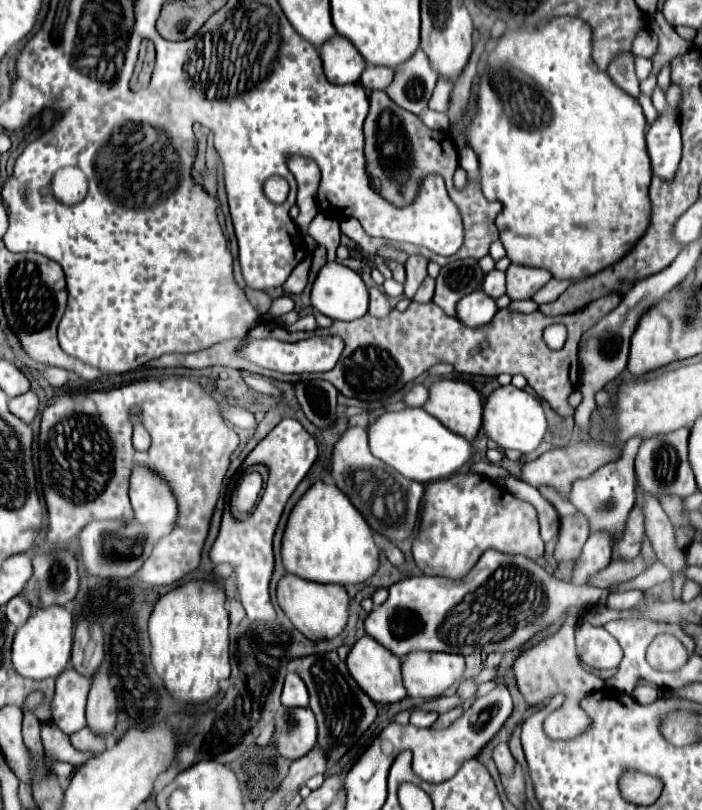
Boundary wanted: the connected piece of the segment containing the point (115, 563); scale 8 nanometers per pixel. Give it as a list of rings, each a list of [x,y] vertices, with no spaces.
[[[134,466],[130,476],[130,502],[134,510],[132,522],[120,520],[92,520],[80,532],[80,548],[82,548],[82,562],[88,574],[102,576],[102,578],[128,578],[138,572],[138,568],[150,556],[154,544],[168,536],[174,528],[178,518],[178,502],[160,474],[146,466]]]

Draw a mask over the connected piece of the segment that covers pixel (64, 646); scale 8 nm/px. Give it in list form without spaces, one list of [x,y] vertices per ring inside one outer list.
[[[46,606],[36,608],[32,616],[26,620],[22,628],[18,628],[12,644],[12,662],[20,676],[32,678],[32,680],[44,680],[44,678],[56,678],[70,660],[72,650],[72,630],[74,630],[74,618],[68,606]]]

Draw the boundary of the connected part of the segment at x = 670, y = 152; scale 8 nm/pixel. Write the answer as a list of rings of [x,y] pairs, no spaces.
[[[670,86],[666,92],[670,112],[660,114],[658,120],[648,128],[646,134],[646,144],[648,144],[648,154],[652,160],[652,170],[664,180],[670,180],[678,168],[680,162],[680,150],[682,150],[682,140],[680,140],[680,124],[678,124],[678,102],[680,102],[680,88]]]

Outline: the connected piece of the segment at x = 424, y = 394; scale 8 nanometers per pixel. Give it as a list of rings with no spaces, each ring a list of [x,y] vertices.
[[[414,384],[414,386],[410,388],[410,392],[404,394],[402,400],[404,400],[406,406],[414,408],[414,406],[424,406],[426,398],[428,398],[428,388],[422,386],[422,384]]]

